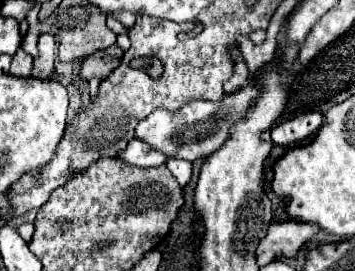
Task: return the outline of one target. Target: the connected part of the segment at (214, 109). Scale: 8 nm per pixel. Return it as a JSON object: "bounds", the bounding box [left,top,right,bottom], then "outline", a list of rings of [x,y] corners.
{"bounds":[136,81,258,161],"outline":[[[248,81],[248,85],[242,87],[238,93],[224,95],[224,99],[220,103],[192,101],[192,103],[184,105],[178,113],[170,113],[170,111],[162,111],[162,109],[154,111],[152,115],[148,115],[144,121],[140,121],[136,125],[136,139],[148,143],[156,151],[168,153],[168,157],[180,157],[180,159],[188,159],[188,161],[204,159],[210,153],[214,153],[216,149],[220,149],[220,145],[228,137],[230,125],[244,117],[248,105],[252,103],[252,99],[256,97],[256,91],[258,91],[252,85],[254,83]]]}

